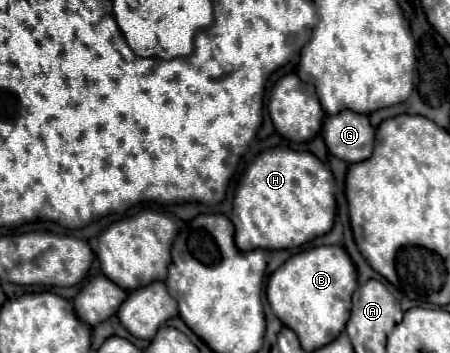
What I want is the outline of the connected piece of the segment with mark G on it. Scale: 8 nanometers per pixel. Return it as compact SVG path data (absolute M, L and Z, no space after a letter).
M340 111L334 117L326 117L324 141L334 157L346 163L358 163L372 155L374 127L370 125L368 115Z

